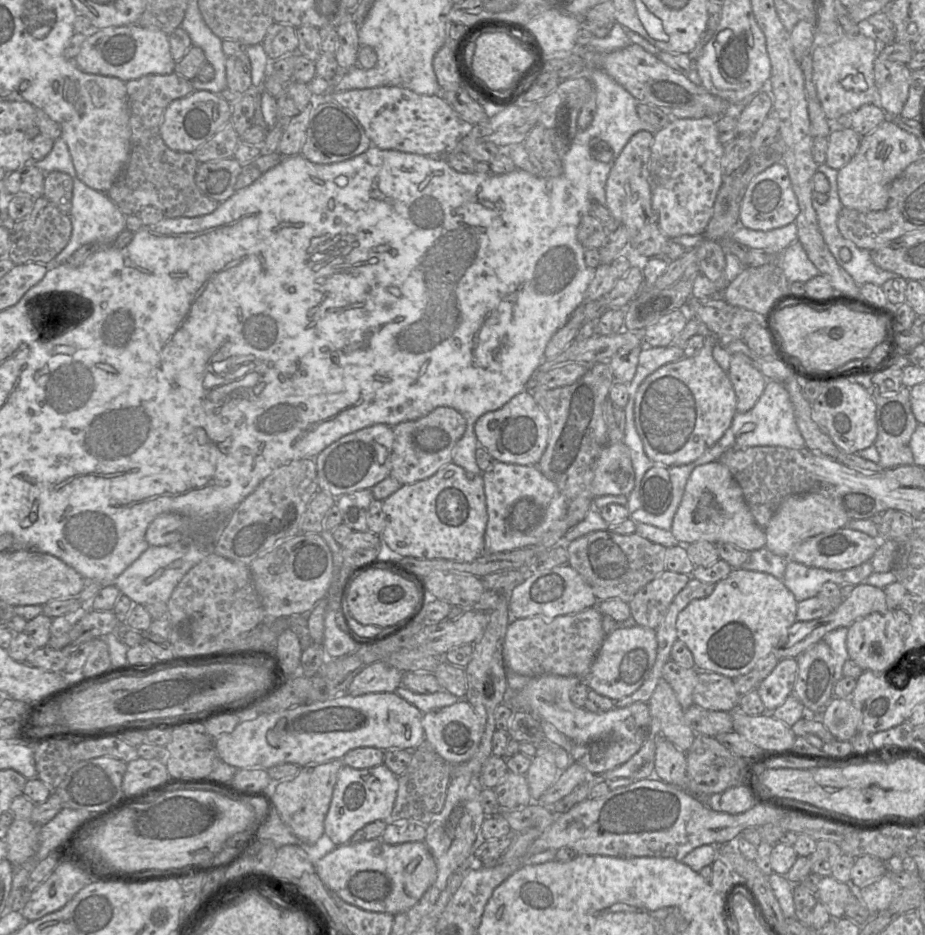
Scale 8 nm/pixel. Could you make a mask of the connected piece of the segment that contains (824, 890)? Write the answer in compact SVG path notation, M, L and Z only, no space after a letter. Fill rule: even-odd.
M831 875L822 877L816 897L828 909L832 918L843 918L845 907L857 897L857 890L850 883L837 881Z

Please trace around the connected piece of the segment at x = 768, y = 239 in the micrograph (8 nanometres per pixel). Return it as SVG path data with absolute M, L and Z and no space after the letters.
M795 222L767 231L738 228L732 238L752 249L760 249L772 254L781 254L790 244L798 240Z

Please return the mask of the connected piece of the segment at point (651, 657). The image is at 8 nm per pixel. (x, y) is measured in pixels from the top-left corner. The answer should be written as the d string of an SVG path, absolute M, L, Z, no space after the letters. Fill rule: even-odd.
M636 625L617 628L606 636L584 682L589 689L609 697L613 701L625 698L637 691L649 677L657 658L656 631Z

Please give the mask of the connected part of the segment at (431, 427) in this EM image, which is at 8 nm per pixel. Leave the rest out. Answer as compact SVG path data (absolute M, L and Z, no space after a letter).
M438 407L420 419L392 427L394 444L389 477L401 485L408 485L433 476L440 468L452 462L453 449L464 435L466 427L465 418L450 407Z

